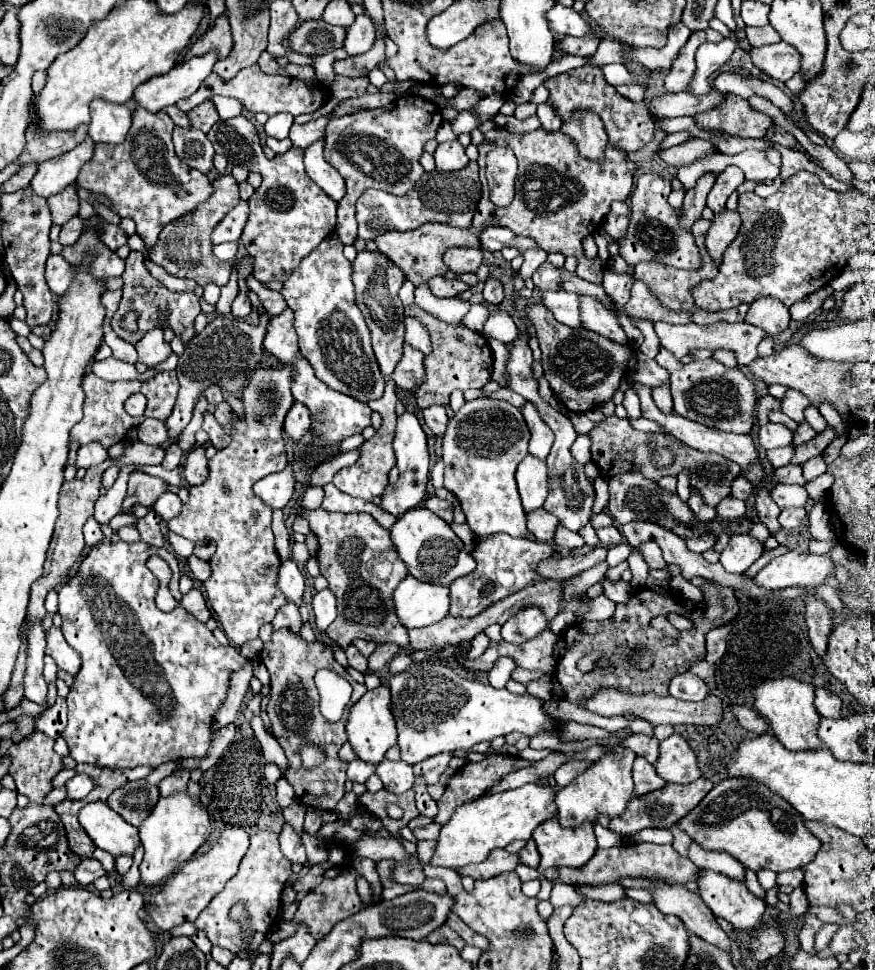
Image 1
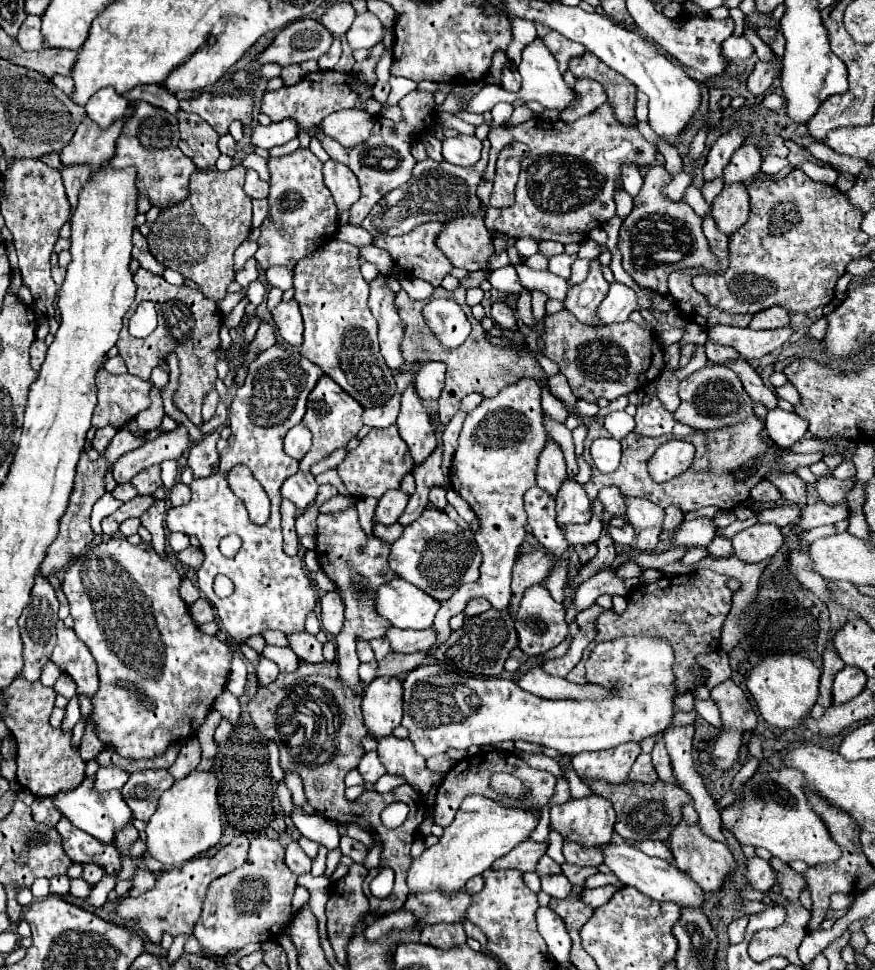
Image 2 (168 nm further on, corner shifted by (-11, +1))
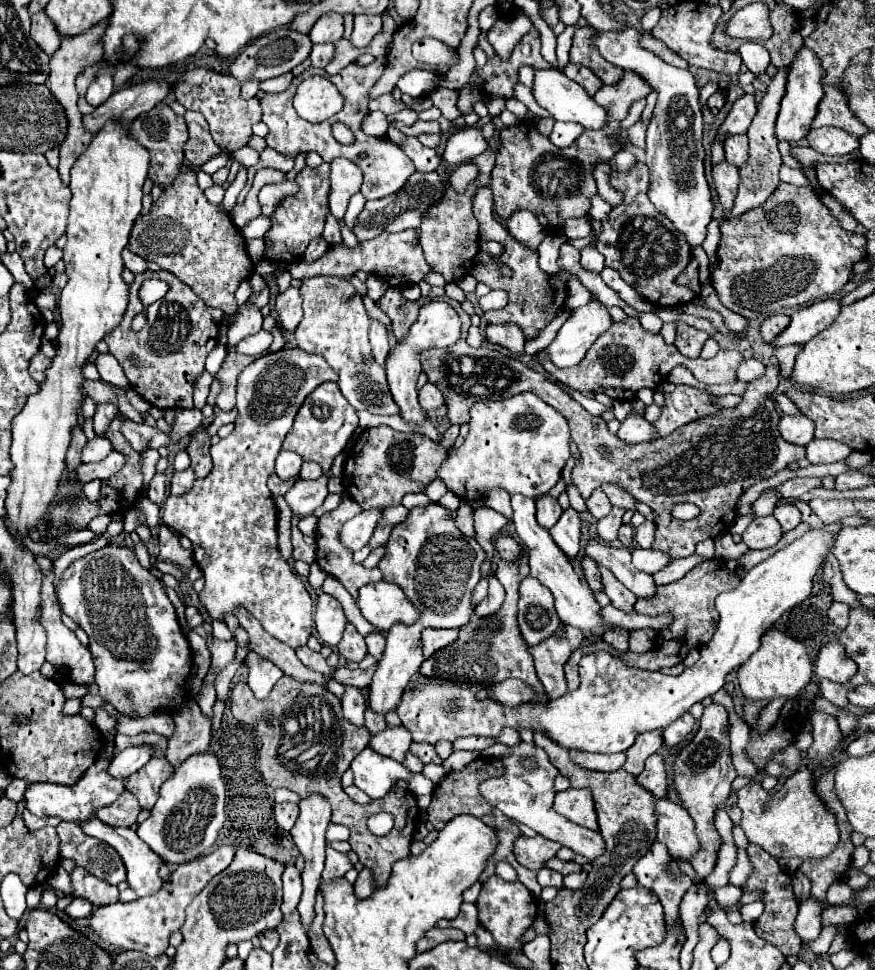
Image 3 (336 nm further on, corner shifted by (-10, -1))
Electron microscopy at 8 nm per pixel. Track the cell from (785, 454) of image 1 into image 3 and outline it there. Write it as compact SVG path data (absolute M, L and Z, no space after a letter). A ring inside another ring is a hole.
M812 439L806 445L806 459L810 463L834 463L846 459L850 455L850 447L842 445L840 441L830 439Z

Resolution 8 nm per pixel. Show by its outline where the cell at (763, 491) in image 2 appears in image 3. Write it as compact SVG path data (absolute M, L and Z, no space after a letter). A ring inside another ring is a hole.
M794 477L776 489L784 495L784 499L790 499L790 497L800 497L814 487L820 487L820 477Z

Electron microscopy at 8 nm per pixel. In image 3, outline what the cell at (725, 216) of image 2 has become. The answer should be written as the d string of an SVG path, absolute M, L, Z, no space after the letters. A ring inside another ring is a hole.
M722 161L712 167L712 177L714 177L720 203L724 205L724 211L728 213L730 205L734 205L734 197L738 191L738 167L728 161Z

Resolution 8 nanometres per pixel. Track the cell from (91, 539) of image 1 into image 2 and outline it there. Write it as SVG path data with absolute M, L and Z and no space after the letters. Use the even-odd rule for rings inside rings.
M105 493L105 495L103 495L103 497L93 505L93 513L91 513L91 527L93 527L93 531L95 531L95 535L97 535L97 537L103 537L101 521L103 521L107 515L115 513L121 505L123 505L123 503L121 503L121 501L117 501L117 499L113 499L113 497L111 497L111 493Z

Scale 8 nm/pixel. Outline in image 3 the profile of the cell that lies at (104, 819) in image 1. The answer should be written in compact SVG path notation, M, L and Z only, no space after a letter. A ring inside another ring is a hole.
M102 757L96 759L94 765L84 773L84 777L76 785L70 785L70 787L54 785L54 783L30 783L24 793L26 809L38 817L48 815L48 817L60 817L64 821L74 821L74 823L82 823L94 817L98 807L112 803L114 797L118 797L124 791L124 779L112 777L108 773L108 767L110 767L108 759L102 759Z

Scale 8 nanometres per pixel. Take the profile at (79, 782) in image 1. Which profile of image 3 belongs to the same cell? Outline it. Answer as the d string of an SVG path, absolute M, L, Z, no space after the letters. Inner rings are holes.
M132 745L124 751L118 751L110 763L110 775L114 777L130 777L130 773L136 773L136 769L140 769L142 765L146 765L146 761L152 757L154 747L152 745Z

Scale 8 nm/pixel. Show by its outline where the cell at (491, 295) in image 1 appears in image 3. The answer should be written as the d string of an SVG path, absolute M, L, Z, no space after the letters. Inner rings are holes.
M492 325L492 327L486 327L484 337L486 337L488 343L502 345L514 355L522 355L524 353L522 333L518 333L518 329L514 329L514 325Z

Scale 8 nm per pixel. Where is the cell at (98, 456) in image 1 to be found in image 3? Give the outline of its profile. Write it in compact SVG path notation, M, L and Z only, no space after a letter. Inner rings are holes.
M102 403L98 405L96 413L94 413L94 431L96 435L102 435L102 429L106 429L106 425L110 425L108 421L112 421L116 417L118 409L114 403Z

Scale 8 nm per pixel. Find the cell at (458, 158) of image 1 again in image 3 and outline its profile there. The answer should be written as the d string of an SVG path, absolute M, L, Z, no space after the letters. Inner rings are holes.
M468 127L462 133L452 133L446 141L444 161L450 165L462 165L488 149L488 141L482 137L480 127Z

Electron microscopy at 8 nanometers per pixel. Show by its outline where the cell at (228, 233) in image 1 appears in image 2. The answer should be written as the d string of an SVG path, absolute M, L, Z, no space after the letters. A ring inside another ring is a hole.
M255 199L253 201L253 225L251 227L261 227L261 223L263 223L263 219L267 217L267 199Z

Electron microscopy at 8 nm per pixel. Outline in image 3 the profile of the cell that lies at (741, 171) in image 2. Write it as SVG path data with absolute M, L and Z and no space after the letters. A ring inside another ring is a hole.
M746 133L728 137L726 143L724 143L724 151L726 151L726 159L730 163L734 163L736 167L746 163L746 157L748 157L748 137L746 137Z

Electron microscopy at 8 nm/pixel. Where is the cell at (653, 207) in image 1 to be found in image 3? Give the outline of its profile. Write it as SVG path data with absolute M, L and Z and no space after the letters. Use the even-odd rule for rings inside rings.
M638 161L630 171L610 171L610 185L614 189L618 189L624 199L620 205L614 205L608 219L602 221L602 233L598 235L596 241L596 249L606 257L606 267L612 267L620 273L620 277L634 287L646 301L650 301L652 305L658 307L680 307L688 301L694 299L694 291L688 285L680 285L676 283L678 275L686 269L686 265L690 263L692 251L690 245L686 245L686 239L674 229L674 225L670 225L670 221L666 221L666 217L662 217L654 205L650 205L648 197L646 197L646 189L648 189L648 169L642 161Z

